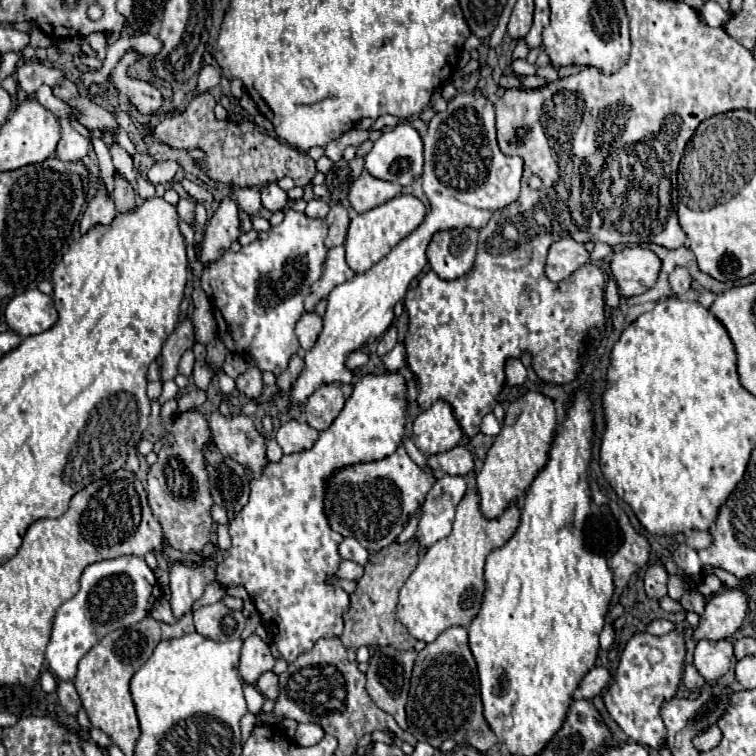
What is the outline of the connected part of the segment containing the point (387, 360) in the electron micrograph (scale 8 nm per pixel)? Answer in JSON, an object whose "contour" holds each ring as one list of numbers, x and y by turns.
{"contour":[[396,343,396,347,382,357,382,361,384,361,384,365,386,365,388,371,402,369,406,365,406,349,404,349,404,345]]}

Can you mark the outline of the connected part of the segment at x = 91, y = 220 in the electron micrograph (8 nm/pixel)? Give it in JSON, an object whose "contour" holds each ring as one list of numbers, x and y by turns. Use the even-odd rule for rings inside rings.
{"contour":[[104,183,100,185,100,189,96,191,96,195,88,201,84,213,82,213,82,221,80,221,80,229,82,233,86,233,92,225,96,223,102,223,102,225,108,225,112,223,116,215,116,209,114,209,114,201,112,197,108,195,108,189,104,187]]}

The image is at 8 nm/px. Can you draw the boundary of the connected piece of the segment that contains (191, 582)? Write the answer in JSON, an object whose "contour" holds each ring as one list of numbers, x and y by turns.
{"contour":[[172,563,170,567,170,607,176,619,180,619,184,613,188,613,204,593,204,587,208,583,216,581,216,569,208,565,200,567,188,567,184,563]]}

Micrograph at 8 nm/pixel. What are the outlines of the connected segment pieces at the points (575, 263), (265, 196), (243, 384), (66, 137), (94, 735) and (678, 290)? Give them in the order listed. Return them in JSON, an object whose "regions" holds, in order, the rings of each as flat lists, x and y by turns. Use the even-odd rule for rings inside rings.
{"regions":[[[560,239,550,245,548,257,546,257,546,275,550,281,562,281,588,261,590,261,590,255,582,243,574,239]],[[268,183,262,187,262,205,268,209,268,211,282,211,286,205,288,205,288,197,286,197,286,191,282,191,278,187,278,183]],[[248,361,246,373,242,373,242,375,236,379,236,389,238,389,240,393,244,393,248,399,258,399,258,397,262,395,262,387,264,387,264,383,262,383,262,373,260,373,260,369,258,369,252,361]],[[60,119,62,125,62,137,56,149,58,159,62,161,80,161,88,149,90,149,90,141,86,137,82,137,66,119]],[[88,729,88,731,84,731,84,735,88,735,88,737,90,737,98,747,102,747,102,749,112,743,112,739,110,739,106,733,102,733,100,729]],[[678,267,678,269,674,269,674,273,670,275,670,285,672,285,674,293,676,293,678,297,682,297,682,295,686,295,686,291,690,289,692,277,690,277,690,273,688,273,684,267]]]}

